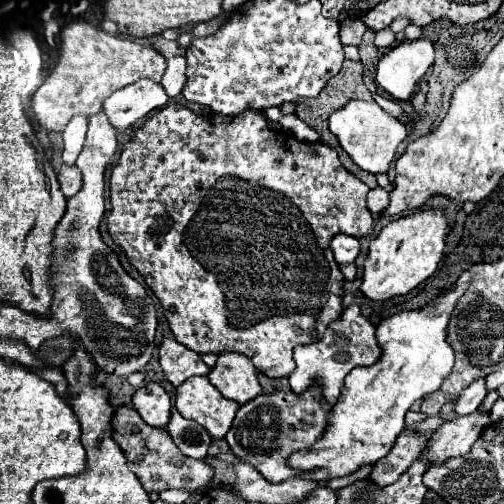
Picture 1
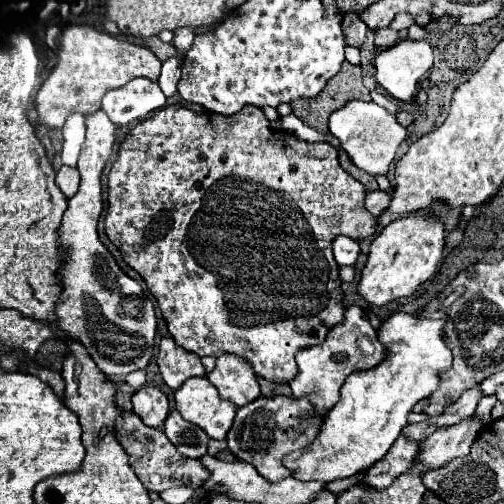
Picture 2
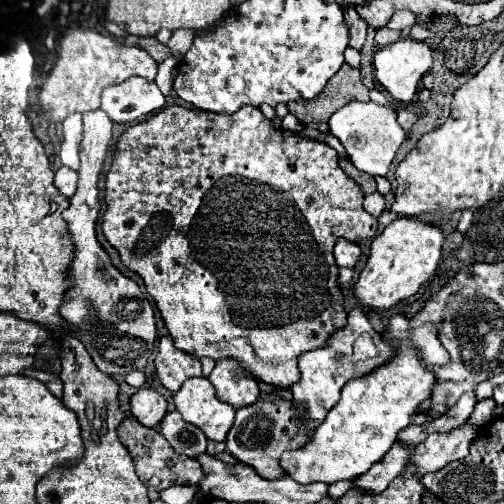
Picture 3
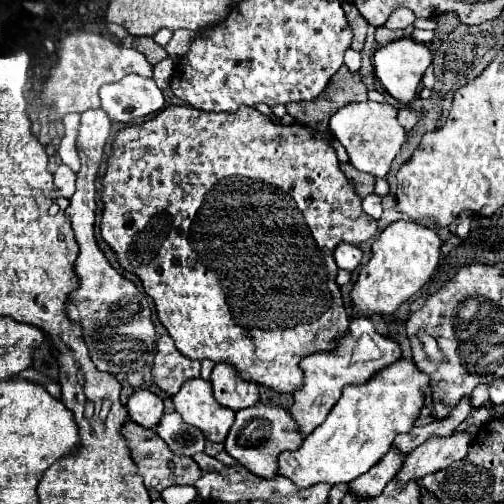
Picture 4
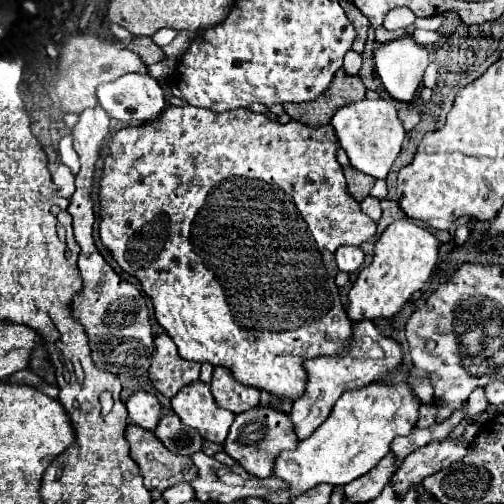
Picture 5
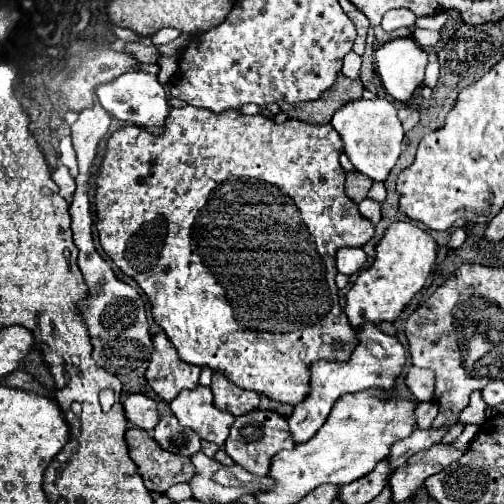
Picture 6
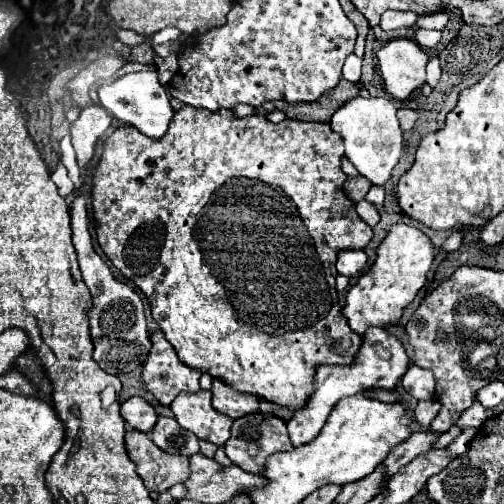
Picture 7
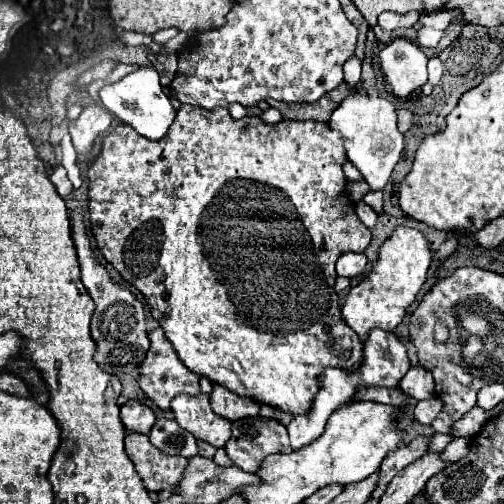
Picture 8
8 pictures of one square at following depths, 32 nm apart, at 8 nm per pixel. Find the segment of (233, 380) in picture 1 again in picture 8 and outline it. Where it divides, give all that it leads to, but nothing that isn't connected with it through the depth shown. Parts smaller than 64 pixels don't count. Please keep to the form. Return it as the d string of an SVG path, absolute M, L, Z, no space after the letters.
M214 384L210 402L212 402L212 408L216 414L220 414L232 422L240 420L240 418L248 418L248 416L258 416L258 412L260 412L260 406L256 400L236 396L236 394L228 392L228 388L224 388L222 384Z

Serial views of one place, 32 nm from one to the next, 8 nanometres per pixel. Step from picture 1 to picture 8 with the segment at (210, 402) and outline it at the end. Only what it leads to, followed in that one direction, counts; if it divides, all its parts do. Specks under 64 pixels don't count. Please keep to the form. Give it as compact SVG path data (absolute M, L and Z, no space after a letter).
M200 392L198 396L180 394L172 400L172 412L176 422L192 432L198 440L204 440L216 448L222 448L230 438L230 420L214 414L210 406L210 396Z

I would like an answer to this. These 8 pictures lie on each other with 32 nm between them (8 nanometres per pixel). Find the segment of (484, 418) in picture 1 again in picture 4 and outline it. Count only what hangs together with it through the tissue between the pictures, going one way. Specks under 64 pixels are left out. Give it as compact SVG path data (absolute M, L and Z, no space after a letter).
M468 430L452 432L452 436L432 436L420 448L412 450L404 460L404 468L398 472L398 480L404 484L408 480L420 480L426 474L434 474L450 462L460 460L468 454L468 446L474 436Z

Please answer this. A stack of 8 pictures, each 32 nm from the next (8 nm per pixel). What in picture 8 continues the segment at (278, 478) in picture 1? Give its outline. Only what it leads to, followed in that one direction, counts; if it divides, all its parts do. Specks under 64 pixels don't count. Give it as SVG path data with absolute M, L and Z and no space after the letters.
M244 418L232 422L232 438L226 442L228 458L244 472L258 472L268 454L290 452L286 426L274 418Z

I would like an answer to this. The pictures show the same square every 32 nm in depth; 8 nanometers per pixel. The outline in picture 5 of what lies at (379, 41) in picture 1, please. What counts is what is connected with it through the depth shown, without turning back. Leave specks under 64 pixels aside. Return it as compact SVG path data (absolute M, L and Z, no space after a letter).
M376 28L376 40L380 42L380 44L384 44L384 42L390 42L390 40L396 40L396 38L400 38L400 36L404 36L406 32L404 30L394 30L394 32L390 32L390 30L386 30L386 28Z

